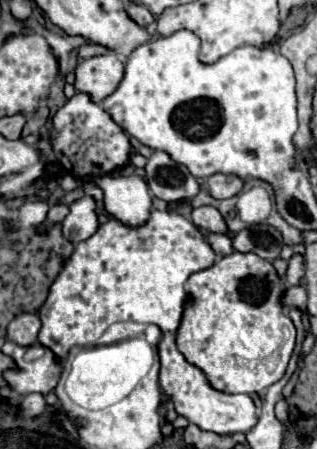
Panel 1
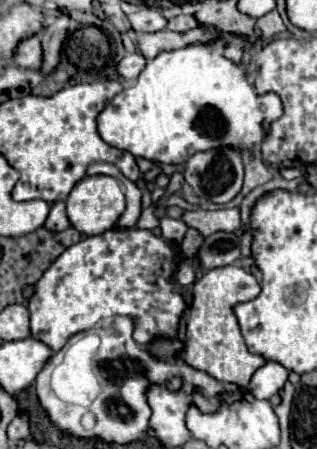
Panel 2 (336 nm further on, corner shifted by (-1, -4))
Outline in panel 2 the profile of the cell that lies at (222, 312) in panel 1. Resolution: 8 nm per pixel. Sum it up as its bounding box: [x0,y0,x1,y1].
[184,264,266,386]

